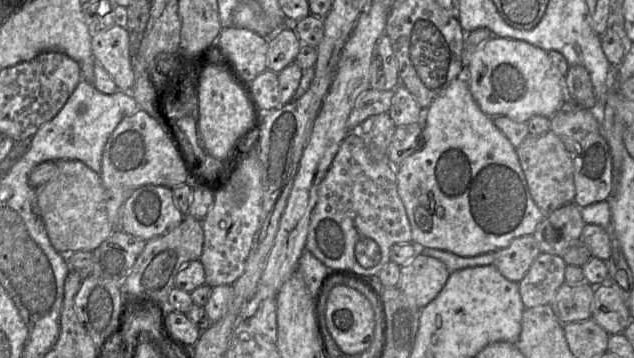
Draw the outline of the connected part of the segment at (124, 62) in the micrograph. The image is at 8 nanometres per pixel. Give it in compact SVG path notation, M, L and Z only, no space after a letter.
M118 24L92 37L92 56L111 75L119 91L131 93L135 71L129 31Z

